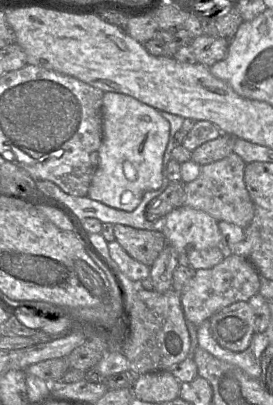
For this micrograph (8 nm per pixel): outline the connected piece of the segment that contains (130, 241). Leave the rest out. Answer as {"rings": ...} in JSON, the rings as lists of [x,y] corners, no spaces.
{"rings":[[[122,224],[114,225],[115,240],[135,260],[151,267],[167,241],[160,230],[137,229]]]}

